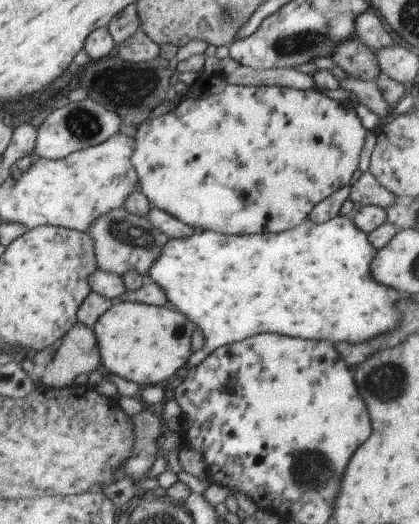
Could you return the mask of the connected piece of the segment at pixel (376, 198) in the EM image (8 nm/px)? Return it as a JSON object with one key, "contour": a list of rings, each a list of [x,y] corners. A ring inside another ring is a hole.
{"contour":[[[368,170],[362,173],[359,180],[350,184],[349,198],[354,204],[376,205],[388,208],[396,202],[396,195],[390,192],[379,180]]]}

